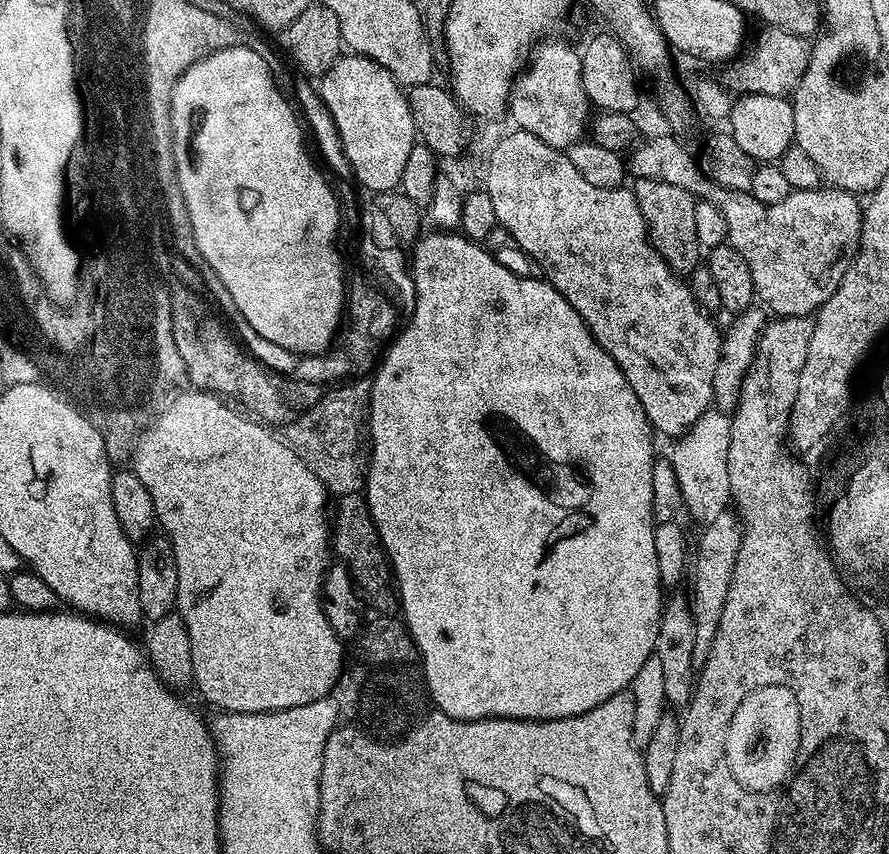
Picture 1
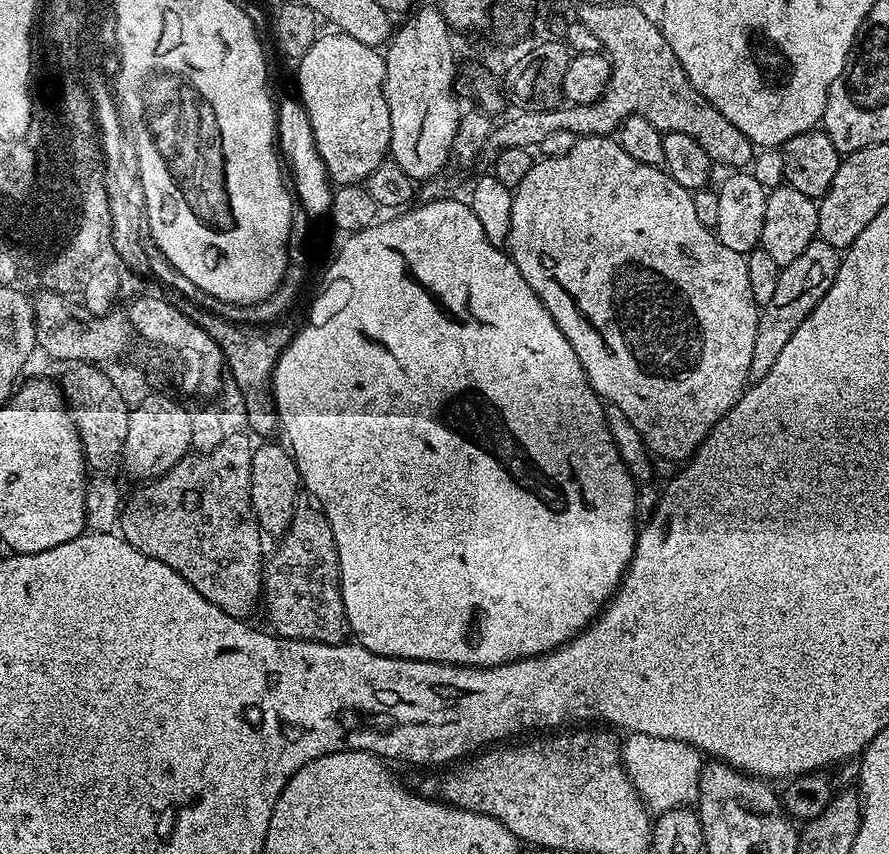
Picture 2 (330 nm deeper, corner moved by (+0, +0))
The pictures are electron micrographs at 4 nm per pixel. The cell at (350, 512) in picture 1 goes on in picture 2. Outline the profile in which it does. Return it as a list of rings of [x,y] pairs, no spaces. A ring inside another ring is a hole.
[[[301,491],[294,518],[279,537],[276,553],[264,570],[262,612],[268,615],[271,631],[288,640],[313,640],[319,644],[345,643],[346,606],[340,589],[338,550],[334,530],[320,509],[318,498]]]

